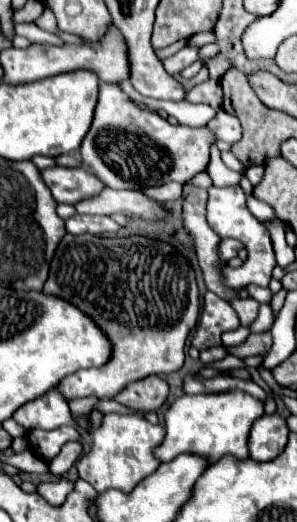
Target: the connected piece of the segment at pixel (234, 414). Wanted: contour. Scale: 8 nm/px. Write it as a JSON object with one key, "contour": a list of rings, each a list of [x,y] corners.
{"contour":[[[227,391],[219,395],[183,395],[165,413],[167,435],[163,443],[153,449],[153,455],[161,463],[173,461],[181,453],[199,455],[207,459],[209,465],[217,463],[225,455],[233,455],[235,459],[247,459],[247,437],[251,425],[261,415],[263,405],[243,391]]]}

